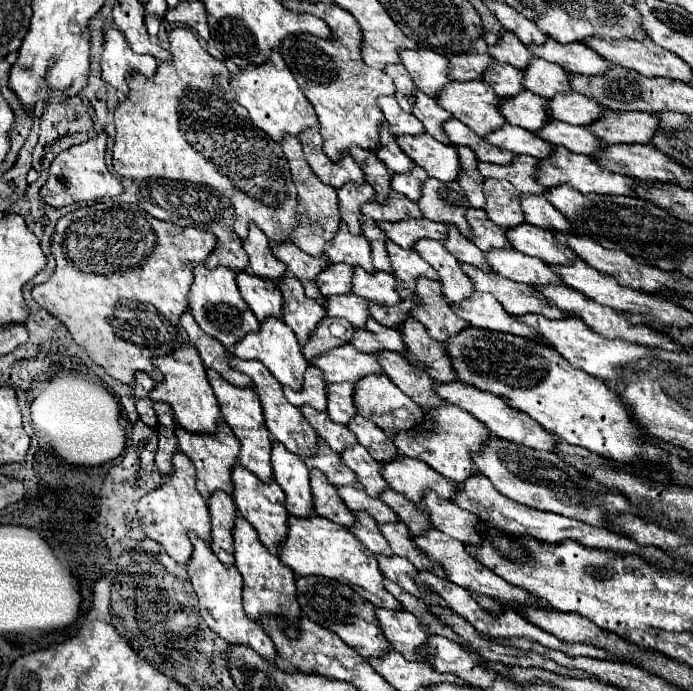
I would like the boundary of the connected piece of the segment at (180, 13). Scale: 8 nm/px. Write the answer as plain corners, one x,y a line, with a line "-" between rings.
179,1
177,7
167,9
165,13
167,23
181,23
195,31
205,41
209,39
209,25
207,25
207,13
205,5
201,1

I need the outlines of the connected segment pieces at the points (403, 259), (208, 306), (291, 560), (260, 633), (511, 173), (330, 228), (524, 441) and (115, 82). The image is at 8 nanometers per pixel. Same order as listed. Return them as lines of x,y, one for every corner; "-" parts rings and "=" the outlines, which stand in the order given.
387,241
387,253
391,259
391,269
393,269
393,277
397,281
397,293
401,299
413,297
413,285
417,277
437,279
437,273
413,249
403,249
393,241
=
189,261
187,267
195,275
193,285
189,289
189,295
187,295
187,299
189,299
189,313
195,317
197,325
207,335
211,335
217,341
221,341
225,349
231,349
247,333
259,329
259,321
257,321
255,313
241,299
241,293
239,293
237,283
235,283
235,273
231,269
219,265
219,269
209,271
209,269
205,269
203,263
193,263
193,261
=
289,517
287,521
287,537
279,545
279,559
283,565
287,565
291,571
295,571
301,577
307,575
321,575
327,579
341,581
353,591
357,591
363,599
373,603
375,607
385,607
385,609
403,609
393,595
389,595
383,587
383,573
377,567
377,559
365,545
349,533
349,529
327,521
323,517
=
189,533
189,539
193,543
193,553
187,561
187,575
191,579
193,591
197,595
199,601
199,613
205,619
205,623
209,625
209,629
217,635
221,635
227,643
245,643
251,649
255,649
261,657
265,657
267,661
275,661
277,651
273,641
269,639
269,635
261,629
261,625
253,619
249,619
243,611
243,603
241,603
241,591
243,591
243,581
241,581
241,573
237,571
235,565
227,567
223,565
215,553
211,551
209,543
205,543
203,539
199,539
195,533
=
515,155
511,165
479,163
477,169
483,177
507,179
519,193
533,193
533,195
543,195
545,193
545,187
541,187
535,181
535,171
537,171
537,159
535,157
=
287,135
281,141
281,149
289,161
289,169
293,175
293,181
297,185
297,229
293,229
293,237
291,241
301,247
305,253
309,255
319,255
323,253
323,247
327,241
331,241
339,229
341,223
341,215
339,215
339,207
337,207
337,193
333,187
325,185
307,165
305,157
303,157
303,149
297,137
=
451,381
449,385
441,385
437,383
435,385
435,393
445,399
447,403
451,405
457,405
461,407
463,411
471,413
475,419
479,419
481,423
485,423
485,427
501,437
501,439
507,439
507,441
515,441
519,445
525,445
525,447
531,447
531,449
543,449
543,451
553,451
555,447
555,435
547,433
541,425
537,425
537,421
533,421
529,415
517,411
517,409
511,409
501,397
495,397
491,393
485,393
485,391
479,391
471,385
463,385
461,381
=
105,27
103,29
103,55
101,55
101,73
105,83
117,87
123,95
129,93
125,77
131,73
143,73
145,77
153,77
157,69
157,59
151,55
137,55
125,43
125,37
119,29

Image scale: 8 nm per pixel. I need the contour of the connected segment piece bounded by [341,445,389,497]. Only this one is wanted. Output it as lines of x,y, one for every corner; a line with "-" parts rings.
353,445
341,451
341,461
357,475
359,483
363,485
365,493
371,497
379,497
385,489
389,489
387,481
381,477
381,465
375,461
367,449
361,445

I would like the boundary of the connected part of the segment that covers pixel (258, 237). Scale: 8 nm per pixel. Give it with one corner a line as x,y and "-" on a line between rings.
249,225
249,233
243,239
243,249
249,255
249,265
255,275
273,281
287,271
285,265
277,261
277,257
269,251
269,241
257,225

